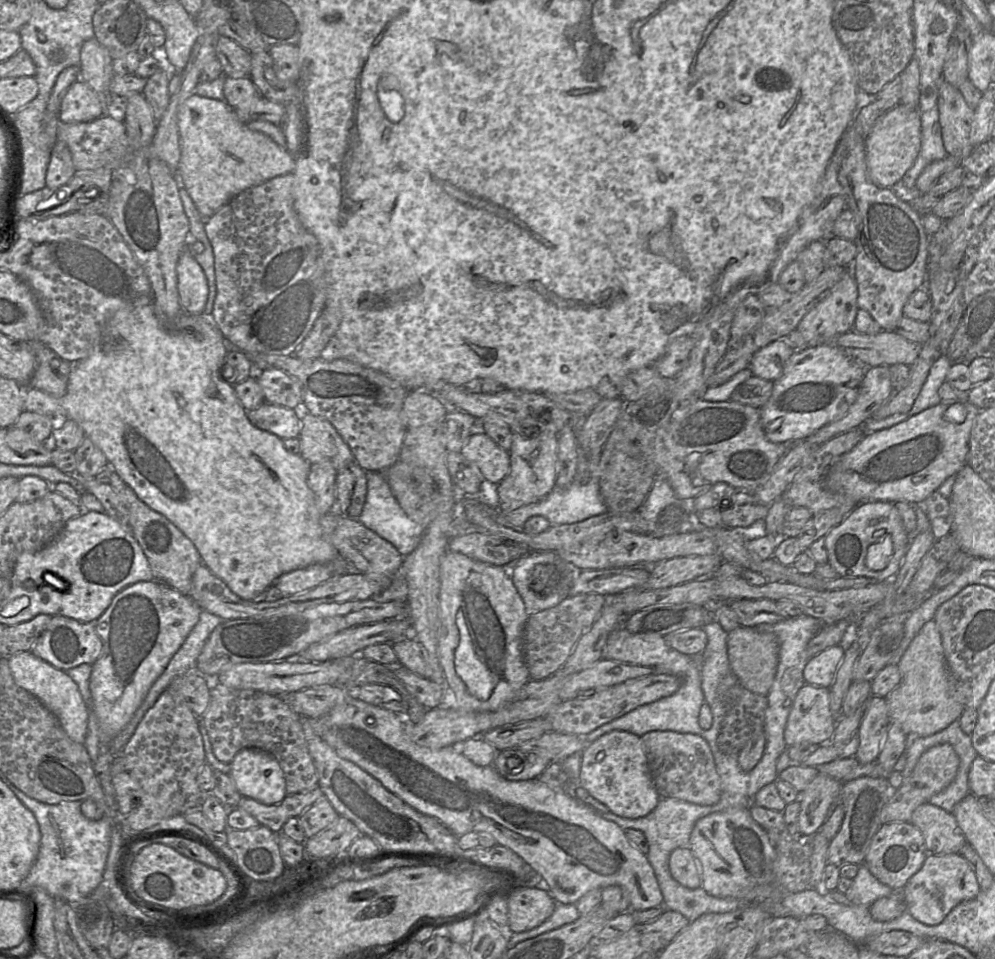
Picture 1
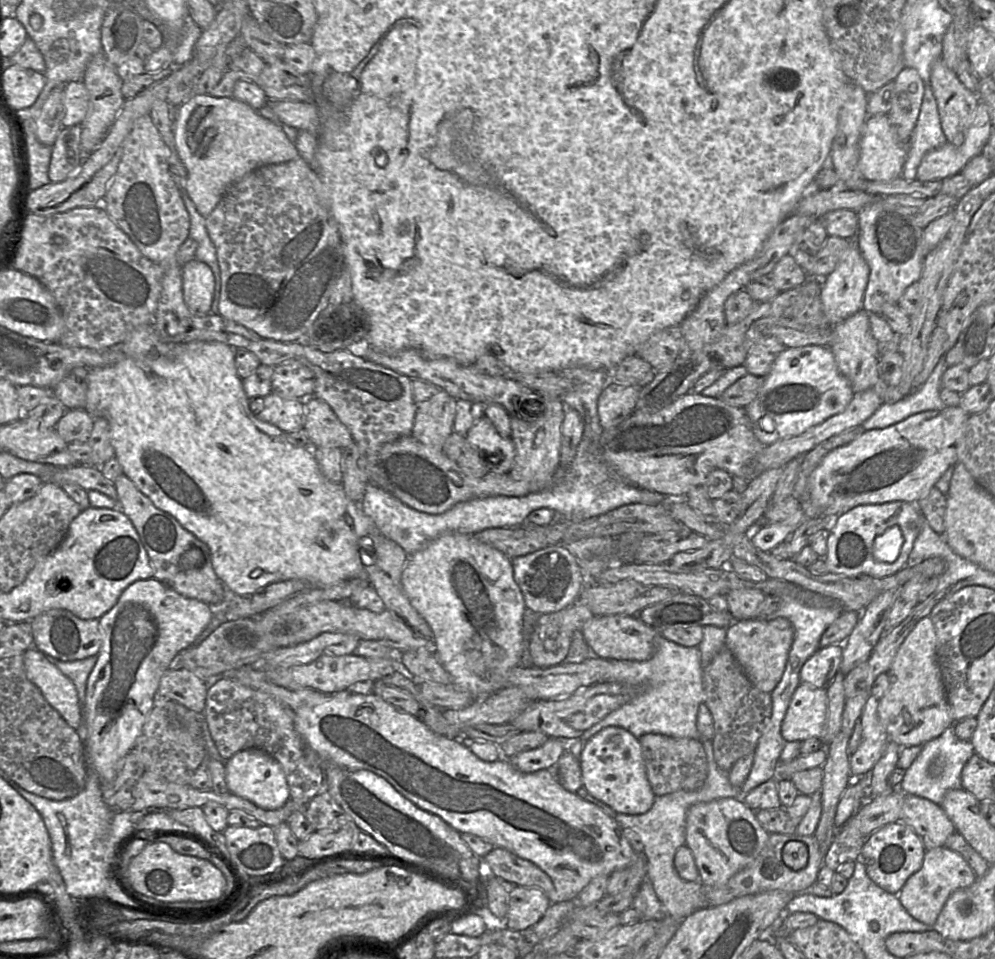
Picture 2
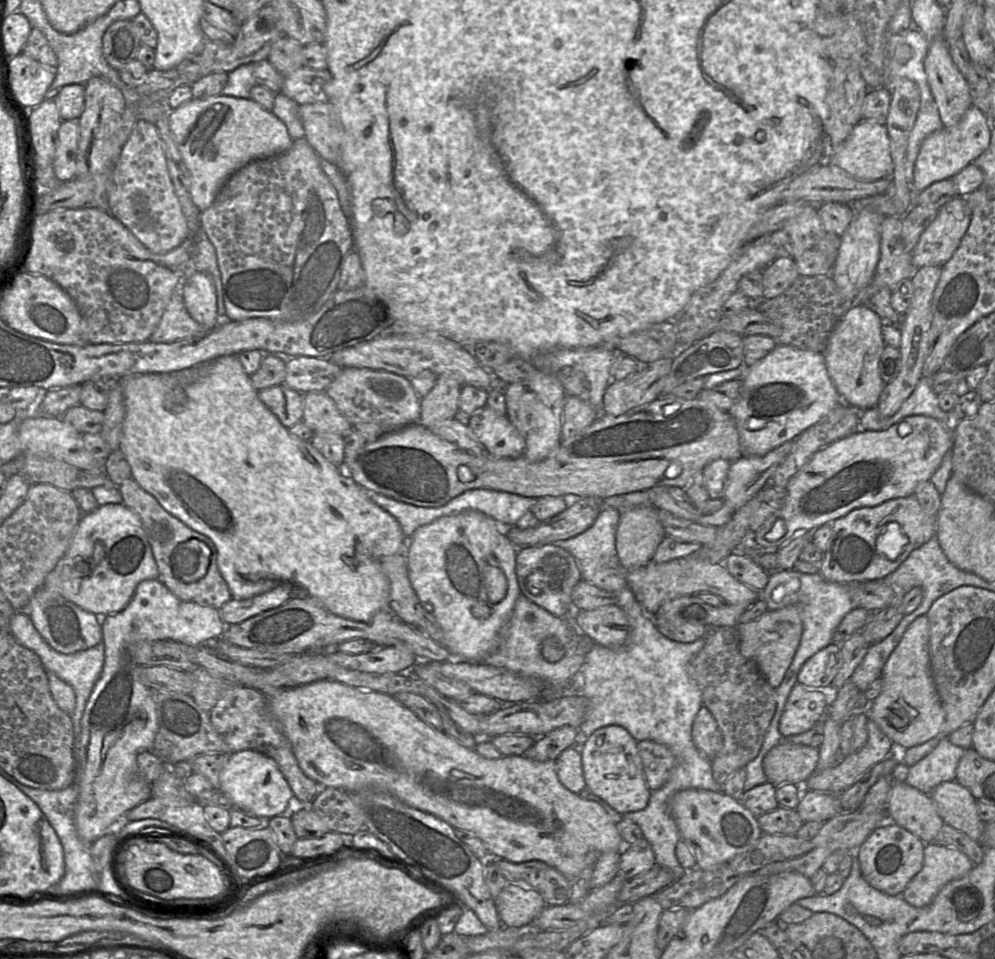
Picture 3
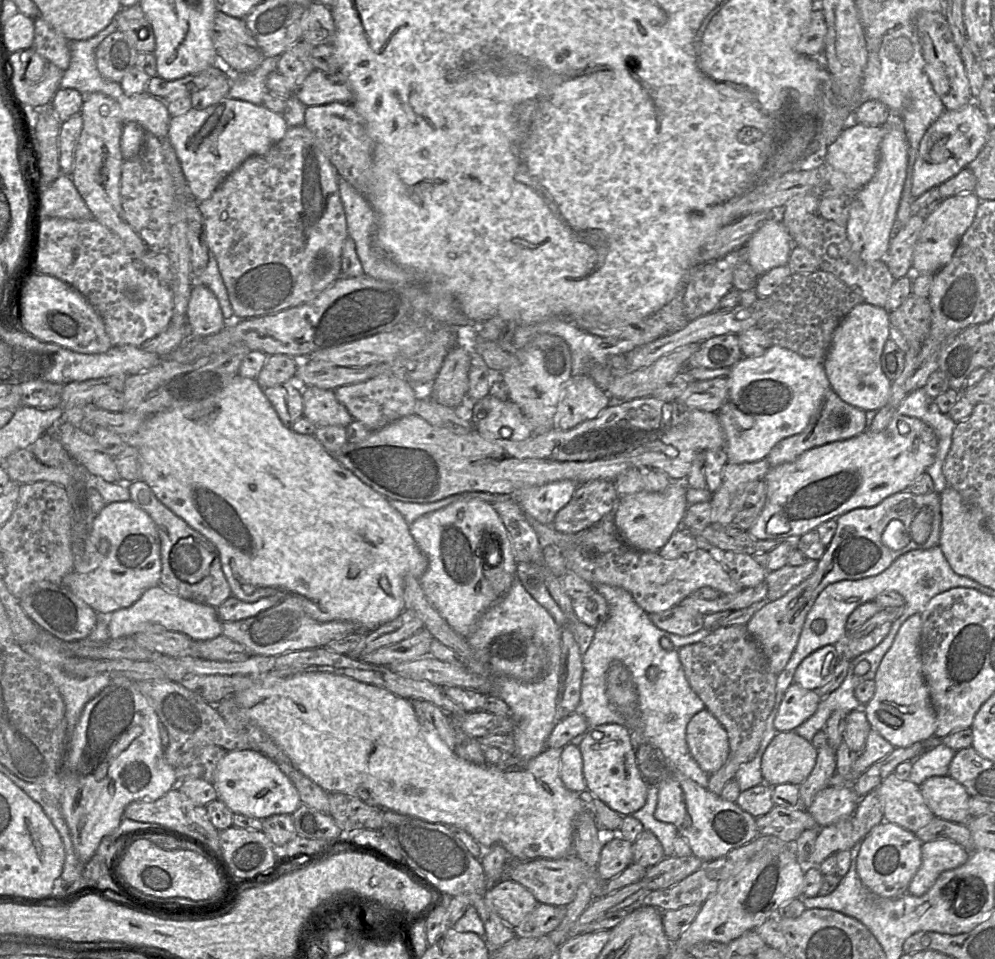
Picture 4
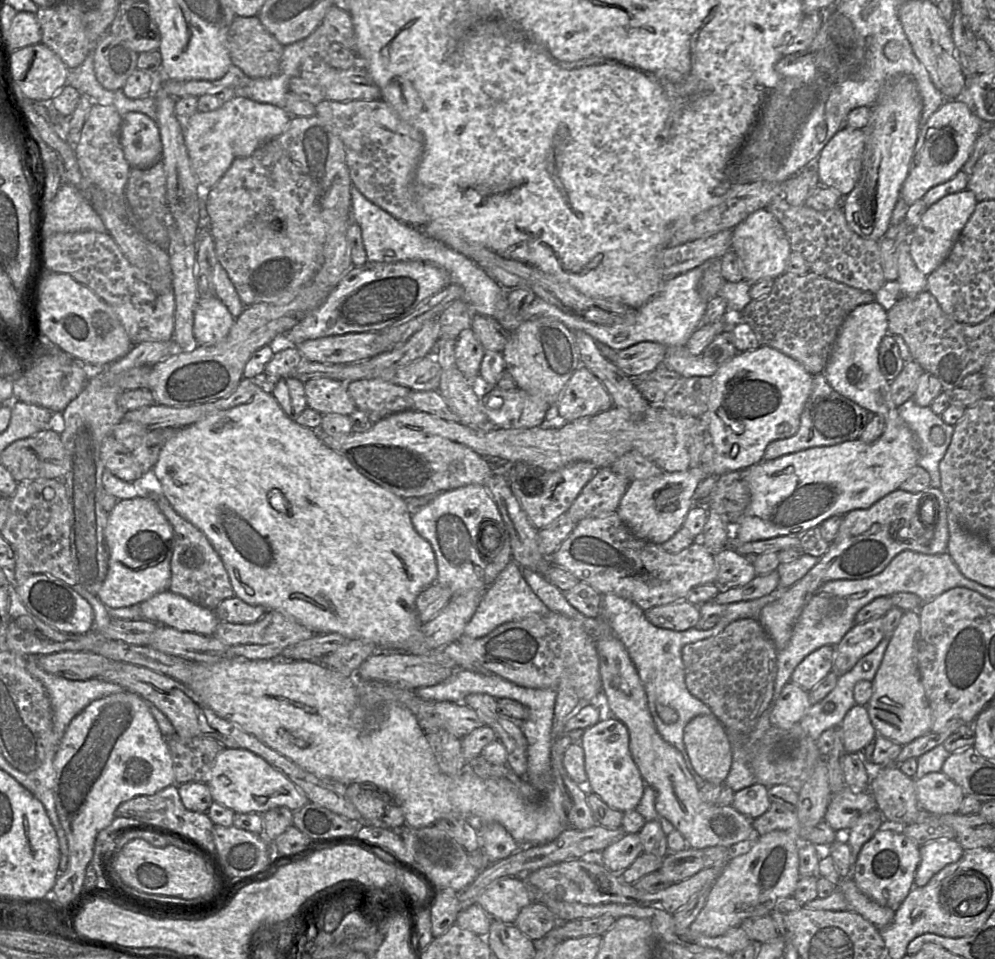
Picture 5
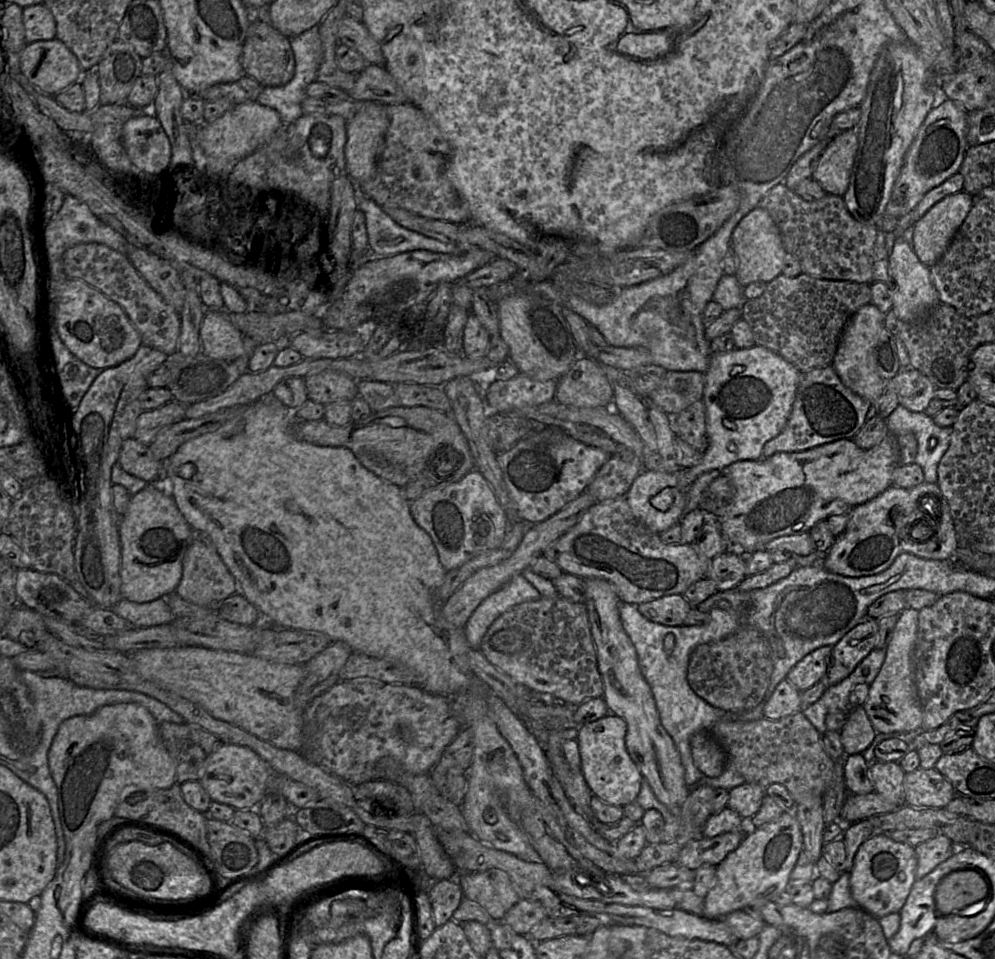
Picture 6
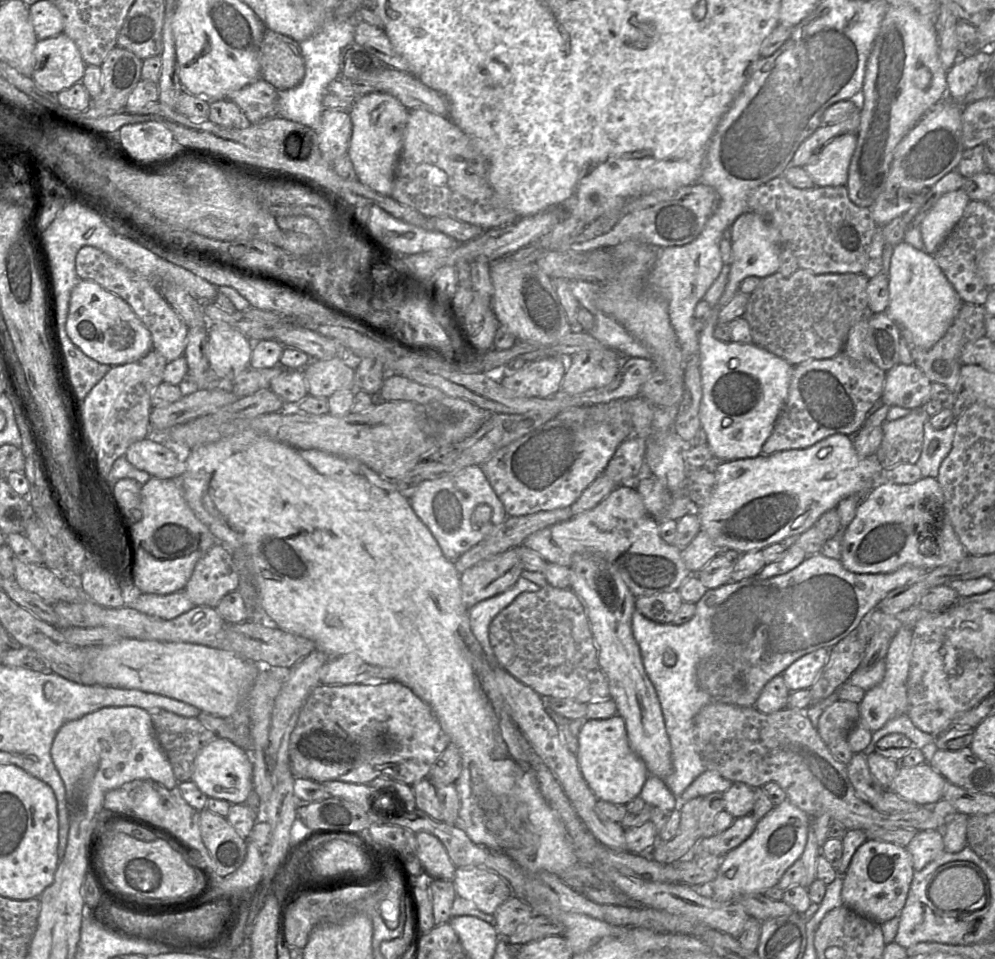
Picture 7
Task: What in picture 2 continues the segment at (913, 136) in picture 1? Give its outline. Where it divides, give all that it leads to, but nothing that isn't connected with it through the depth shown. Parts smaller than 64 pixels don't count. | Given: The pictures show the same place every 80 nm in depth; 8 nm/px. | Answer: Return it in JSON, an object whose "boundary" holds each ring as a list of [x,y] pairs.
{"boundary":[[[887,115],[868,116],[861,140],[859,169],[868,181],[884,182],[902,174],[907,146],[900,144]]]}

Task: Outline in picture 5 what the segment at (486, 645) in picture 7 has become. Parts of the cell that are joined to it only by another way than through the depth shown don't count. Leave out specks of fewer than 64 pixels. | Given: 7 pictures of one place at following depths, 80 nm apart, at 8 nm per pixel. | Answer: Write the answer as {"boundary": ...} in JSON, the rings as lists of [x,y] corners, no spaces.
{"boundary":[[[510,562],[494,583],[487,588],[475,613],[464,628],[465,636],[473,639],[482,638],[503,623],[519,620],[532,614],[549,613],[548,608],[526,582],[520,569],[516,562]]]}

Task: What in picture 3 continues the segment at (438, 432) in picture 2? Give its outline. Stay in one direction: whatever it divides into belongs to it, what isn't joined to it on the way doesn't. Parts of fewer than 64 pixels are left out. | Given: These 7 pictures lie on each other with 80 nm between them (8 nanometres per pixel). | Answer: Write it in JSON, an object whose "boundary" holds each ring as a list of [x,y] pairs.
{"boundary":[[[437,377],[432,390],[421,398],[419,424],[430,428],[435,423],[455,418],[459,409],[459,399],[462,385],[447,377]]]}

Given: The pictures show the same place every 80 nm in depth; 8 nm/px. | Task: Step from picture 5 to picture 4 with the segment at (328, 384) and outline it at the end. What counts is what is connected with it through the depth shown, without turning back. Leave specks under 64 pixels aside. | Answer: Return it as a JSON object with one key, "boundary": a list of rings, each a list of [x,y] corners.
{"boundary":[[[310,386],[302,390],[303,416],[316,427],[338,425],[347,427],[353,420],[347,408],[341,404],[334,390],[324,390]]]}

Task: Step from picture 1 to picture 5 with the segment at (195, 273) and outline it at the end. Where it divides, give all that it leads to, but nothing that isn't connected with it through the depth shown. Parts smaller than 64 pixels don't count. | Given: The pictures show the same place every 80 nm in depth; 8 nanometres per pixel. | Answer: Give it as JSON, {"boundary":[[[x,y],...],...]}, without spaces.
{"boundary":[[[218,297],[199,298],[194,311],[193,334],[199,346],[221,342],[230,332],[235,318]]]}

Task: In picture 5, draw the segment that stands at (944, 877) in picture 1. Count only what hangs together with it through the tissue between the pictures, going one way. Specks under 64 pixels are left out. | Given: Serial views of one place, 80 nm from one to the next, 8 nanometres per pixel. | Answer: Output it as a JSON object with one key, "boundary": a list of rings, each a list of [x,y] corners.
{"boundary":[[[938,839],[920,846],[920,862],[915,872],[914,886],[923,887],[946,865],[958,861],[965,850],[956,839]]]}

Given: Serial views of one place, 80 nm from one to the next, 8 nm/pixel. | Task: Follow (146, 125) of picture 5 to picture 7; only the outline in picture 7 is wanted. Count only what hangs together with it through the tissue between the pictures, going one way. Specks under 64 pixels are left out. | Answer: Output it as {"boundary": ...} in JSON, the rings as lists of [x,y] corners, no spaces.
{"boundary":[[[156,121],[126,124],[119,129],[121,146],[134,158],[157,161],[180,145],[171,131]]]}

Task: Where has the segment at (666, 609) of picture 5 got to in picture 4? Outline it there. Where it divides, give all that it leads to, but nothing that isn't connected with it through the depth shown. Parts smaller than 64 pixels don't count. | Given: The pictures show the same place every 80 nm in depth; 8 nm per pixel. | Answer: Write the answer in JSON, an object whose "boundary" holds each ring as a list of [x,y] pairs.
{"boundary":[[[676,605],[668,610],[650,614],[650,619],[656,627],[679,636],[696,633],[704,627],[702,614]]]}

